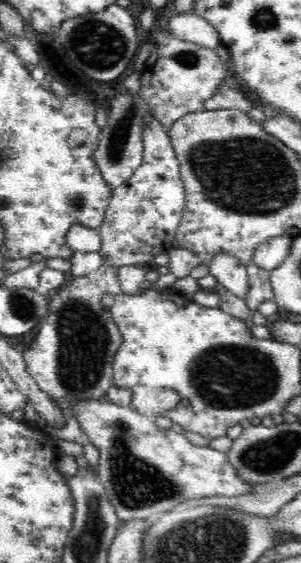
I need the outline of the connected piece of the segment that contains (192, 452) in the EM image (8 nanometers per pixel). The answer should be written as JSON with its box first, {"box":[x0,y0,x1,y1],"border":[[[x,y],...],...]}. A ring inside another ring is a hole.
{"box":[70,398,268,526],"border":[[[107,398],[102,400],[80,400],[80,402],[74,402],[70,404],[70,411],[72,415],[78,419],[78,425],[82,427],[84,431],[85,441],[90,441],[96,448],[99,449],[99,465],[96,468],[97,479],[105,486],[106,494],[110,499],[110,502],[115,508],[118,519],[120,522],[130,522],[130,520],[144,520],[148,523],[148,526],[156,523],[162,516],[165,516],[166,513],[174,510],[174,508],[180,508],[180,505],[186,504],[189,500],[199,499],[209,496],[223,496],[223,497],[234,497],[240,496],[240,494],[248,494],[248,492],[254,492],[254,488],[257,487],[268,487],[268,485],[256,486],[252,483],[248,483],[238,477],[238,471],[234,469],[234,466],[230,465],[228,461],[228,455],[225,452],[213,449],[210,446],[197,446],[190,443],[184,434],[176,433],[172,429],[160,429],[155,423],[154,419],[148,418],[144,413],[138,412],[136,409],[133,409],[131,406],[118,406],[113,402],[110,402]]]}

